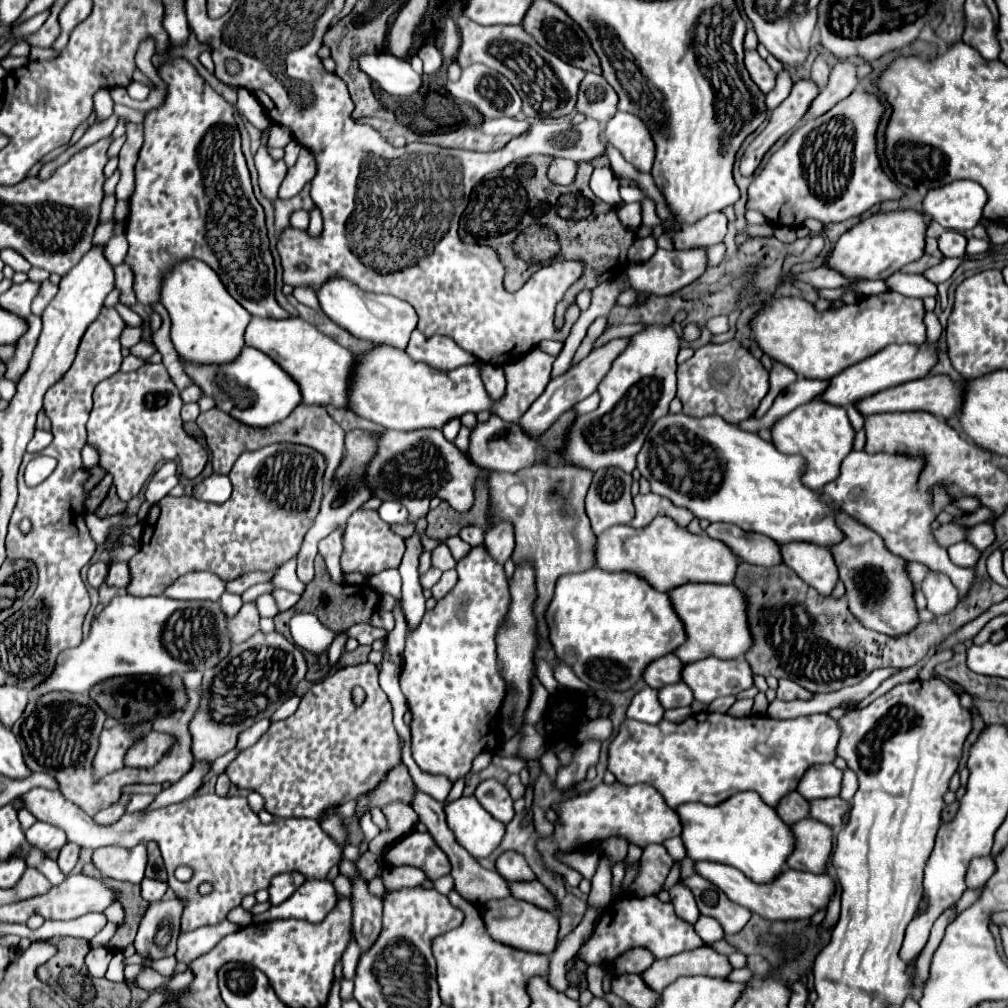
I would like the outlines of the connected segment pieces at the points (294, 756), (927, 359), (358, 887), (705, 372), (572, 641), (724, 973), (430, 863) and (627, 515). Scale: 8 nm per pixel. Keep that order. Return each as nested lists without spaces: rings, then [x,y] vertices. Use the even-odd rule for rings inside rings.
[[[371,662],[359,666],[347,666],[333,676],[313,684],[313,688],[301,698],[297,712],[285,720],[273,722],[257,744],[241,750],[229,764],[229,780],[239,788],[249,788],[265,798],[265,810],[279,818],[317,818],[321,808],[329,804],[345,804],[373,788],[381,776],[401,762],[399,736],[393,726],[393,708],[387,694],[379,686],[379,668]],[[361,686],[367,694],[361,706],[353,704],[351,690]]]
[[[891,344],[889,348],[883,348],[877,352],[877,356],[871,356],[869,360],[863,360],[861,364],[855,364],[853,368],[847,368],[845,372],[833,376],[829,380],[829,386],[815,398],[829,402],[833,406],[847,406],[847,404],[857,404],[867,396],[873,396],[877,392],[883,392],[885,388],[893,388],[917,378],[927,376],[931,366],[937,362],[937,344],[933,346],[911,346],[911,344]]]
[[[343,858],[339,872],[351,880],[351,906],[353,906],[353,934],[361,950],[369,948],[381,930],[381,898],[369,892],[367,880],[361,876],[357,862]]]
[[[737,340],[723,344],[705,344],[695,350],[695,354],[679,364],[677,370],[677,398],[683,402],[685,416],[721,416],[727,422],[741,422],[759,408],[759,402],[769,392],[769,372],[767,368],[751,356]]]
[[[591,568],[589,572],[561,576],[557,580],[555,596],[547,608],[545,618],[549,624],[549,638],[551,638],[555,654],[563,658],[593,692],[605,694],[609,702],[613,704],[615,718],[611,718],[611,722],[613,722],[614,733],[601,744],[601,760],[596,765],[597,776],[591,782],[591,784],[601,784],[603,774],[607,770],[607,748],[627,718],[625,712],[629,702],[623,702],[623,698],[631,700],[631,696],[637,694],[637,690],[645,688],[643,674],[651,662],[667,654],[673,654],[681,644],[685,644],[687,640],[685,626],[681,618],[677,616],[667,592],[655,590],[645,578],[637,576],[635,572],[609,572],[601,568]]]
[[[701,946],[697,950],[689,950],[689,952],[671,956],[669,960],[655,960],[643,972],[643,980],[655,992],[663,992],[669,984],[673,984],[681,976],[705,974],[705,976],[727,978],[731,970],[733,966],[727,956],[715,952],[711,946]]]
[[[411,832],[385,852],[385,860],[391,864],[409,864],[425,870],[425,874],[435,880],[451,872],[451,862],[447,854],[435,844],[429,834]]]
[[[619,468],[597,470],[585,498],[585,510],[597,536],[611,526],[629,524],[635,516],[631,500],[631,474],[621,472]]]

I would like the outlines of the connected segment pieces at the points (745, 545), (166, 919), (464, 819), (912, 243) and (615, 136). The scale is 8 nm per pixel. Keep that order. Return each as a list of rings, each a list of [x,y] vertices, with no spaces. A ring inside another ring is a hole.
[[[713,522],[707,528],[707,534],[725,542],[741,560],[749,564],[765,568],[783,564],[781,546],[775,540],[769,540],[769,536],[757,536],[757,532],[745,532],[735,524],[727,522]]]
[[[177,898],[149,904],[133,942],[135,952],[143,958],[143,968],[147,968],[149,960],[159,960],[175,954],[175,942],[179,936],[179,914],[181,904],[177,908]]]
[[[461,796],[445,808],[445,814],[457,842],[477,860],[491,856],[505,836],[505,824],[493,818],[475,796]]]
[[[897,210],[897,212],[879,212],[861,220],[849,228],[835,244],[831,254],[825,258],[825,266],[839,272],[845,278],[861,280],[885,280],[893,272],[901,270],[905,264],[915,262],[923,256],[925,250],[925,216],[915,210]]]
[[[617,112],[605,126],[605,138],[639,172],[651,172],[655,142],[641,118],[629,112]]]

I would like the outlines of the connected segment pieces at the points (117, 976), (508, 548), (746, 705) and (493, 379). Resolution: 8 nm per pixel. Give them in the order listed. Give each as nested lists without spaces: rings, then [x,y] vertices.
[[[117,952],[113,956],[113,960],[111,960],[111,964],[109,964],[107,974],[105,974],[107,980],[113,980],[113,982],[121,982],[123,980],[123,962],[121,960],[123,960],[123,954]]]
[[[505,522],[505,524],[499,524],[497,528],[491,528],[489,532],[485,532],[483,546],[489,552],[489,556],[493,556],[493,560],[503,566],[515,548],[511,524]]]
[[[737,700],[731,708],[729,708],[729,716],[733,718],[743,718],[743,716],[749,716],[751,714],[751,706],[753,706],[753,700]]]
[[[477,362],[479,364],[479,372],[481,372],[481,380],[487,388],[487,392],[491,396],[501,396],[501,392],[505,392],[505,376],[503,376],[503,370],[501,366],[493,366],[493,364],[483,364],[483,362]]]

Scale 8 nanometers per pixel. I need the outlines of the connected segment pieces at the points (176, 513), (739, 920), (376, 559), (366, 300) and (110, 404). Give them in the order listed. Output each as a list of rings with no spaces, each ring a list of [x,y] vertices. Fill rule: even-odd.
[[[271,444],[257,452],[245,452],[245,456],[239,456],[229,472],[233,494],[223,504],[211,504],[193,496],[163,496],[151,506],[143,524],[141,550],[129,560],[131,580],[127,584],[127,592],[131,596],[159,596],[173,580],[177,580],[177,576],[195,570],[213,572],[225,582],[255,570],[277,570],[287,560],[297,556],[305,532],[313,526],[319,514],[323,498],[323,472],[325,460],[319,452],[313,452],[313,448],[297,444]]]
[[[691,876],[691,878],[685,878],[683,882],[685,882],[685,886],[691,888],[695,900],[697,900],[699,912],[715,918],[723,926],[727,936],[737,934],[747,924],[747,920],[751,918],[751,912],[747,908],[733,904],[725,896],[725,892],[721,892],[709,880],[705,880],[701,876]]]
[[[357,510],[351,514],[351,518],[347,520],[343,546],[343,572],[361,572],[365,578],[381,572],[381,568],[399,568],[403,558],[403,538],[397,536],[391,526],[379,518],[375,510]]]
[[[333,278],[327,284],[321,286],[321,292],[317,292],[319,304],[323,312],[343,330],[353,334],[359,340],[367,340],[373,346],[393,346],[399,350],[407,348],[409,334],[417,328],[417,312],[415,308],[399,298],[393,298],[389,294],[369,294],[359,290],[355,284],[349,284],[349,280]]]
[[[145,364],[135,372],[123,374],[117,372],[97,384],[93,392],[93,410],[87,422],[87,444],[97,448],[99,452],[99,466],[105,468],[113,476],[113,484],[117,488],[117,496],[121,500],[131,500],[139,494],[141,486],[147,482],[147,478],[153,474],[153,466],[159,460],[173,460],[179,468],[179,474],[185,478],[195,478],[201,474],[201,470],[207,464],[207,452],[203,446],[199,446],[185,430],[181,422],[181,406],[183,400],[179,396],[177,386],[169,378],[163,364]]]

